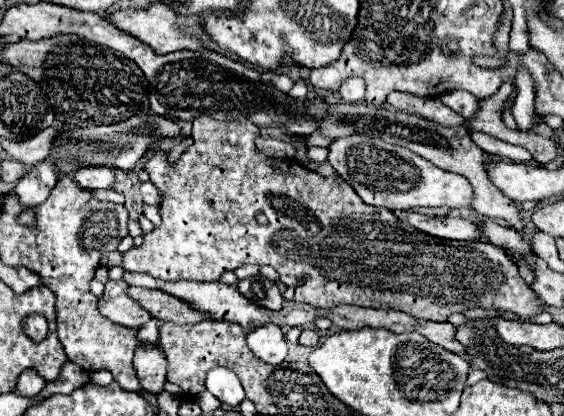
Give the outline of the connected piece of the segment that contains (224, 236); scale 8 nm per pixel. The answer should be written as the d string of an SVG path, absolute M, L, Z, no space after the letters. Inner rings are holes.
M200 116L192 126L194 144L180 156L174 168L168 166L162 150L152 152L144 170L164 192L160 204L162 226L144 234L142 248L134 246L124 254L122 268L164 282L218 282L226 270L236 270L242 264L268 264L280 274L280 282L296 288L296 302L314 308L356 304L400 310L434 322L446 322L450 314L474 308L504 310L522 318L534 318L544 312L544 302L522 280L516 264L512 264L502 248L484 240L442 240L418 232L394 212L364 204L350 184L338 184L334 176L324 178L296 160L270 160L262 156L254 150L258 136L260 130L254 124L246 124L246 120L218 122L210 120L210 116ZM256 212L264 212L268 224L258 224L254 218Z

